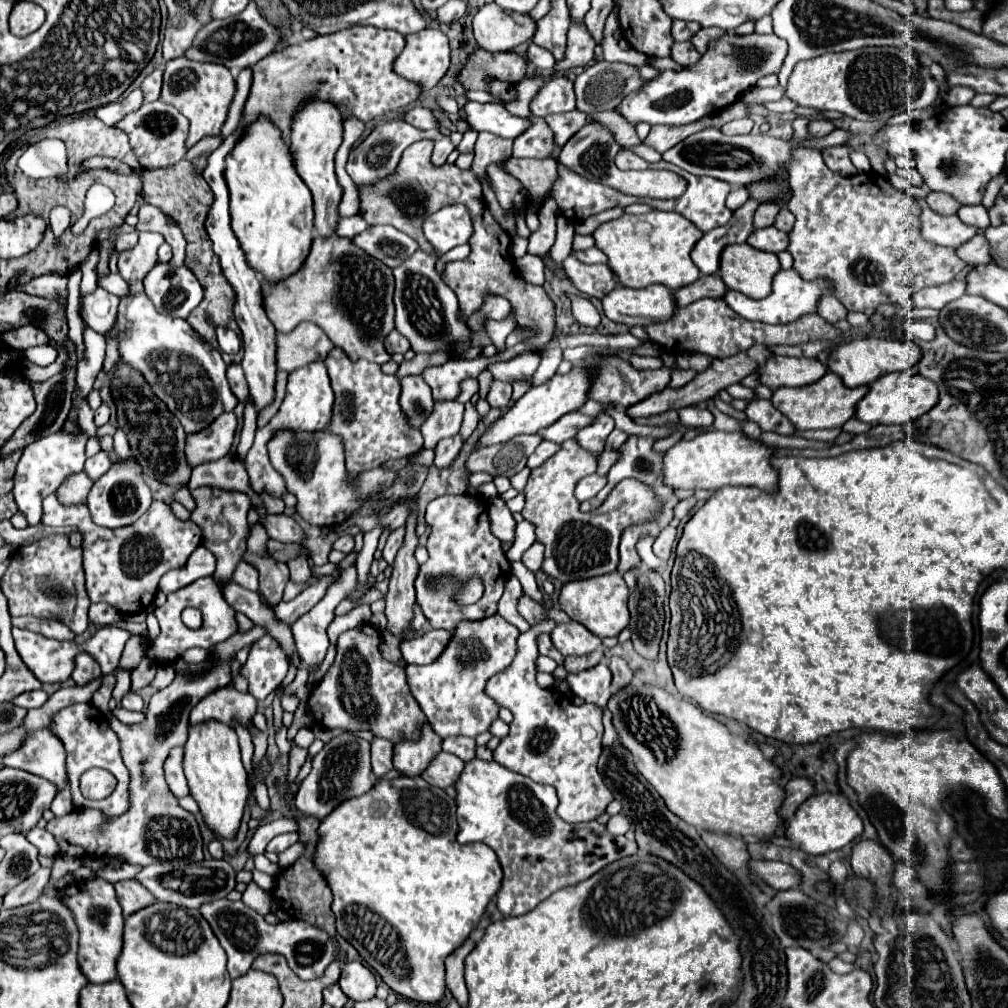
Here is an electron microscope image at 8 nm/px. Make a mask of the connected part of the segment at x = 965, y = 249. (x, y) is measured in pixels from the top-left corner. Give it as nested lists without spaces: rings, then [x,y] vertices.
[[[977,234],[973,236],[969,242],[965,242],[963,246],[959,246],[955,250],[959,254],[959,258],[971,266],[977,266],[977,264],[987,264],[991,262],[991,256],[989,256],[989,244],[985,240],[983,234]]]

